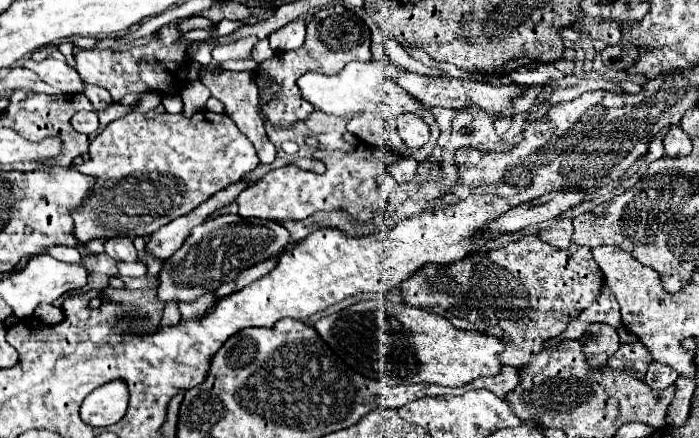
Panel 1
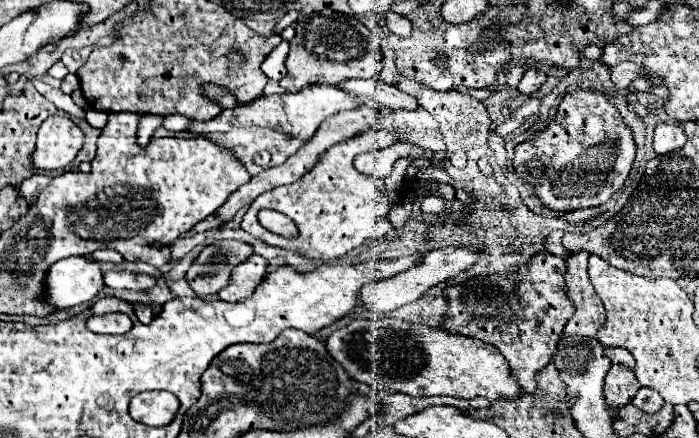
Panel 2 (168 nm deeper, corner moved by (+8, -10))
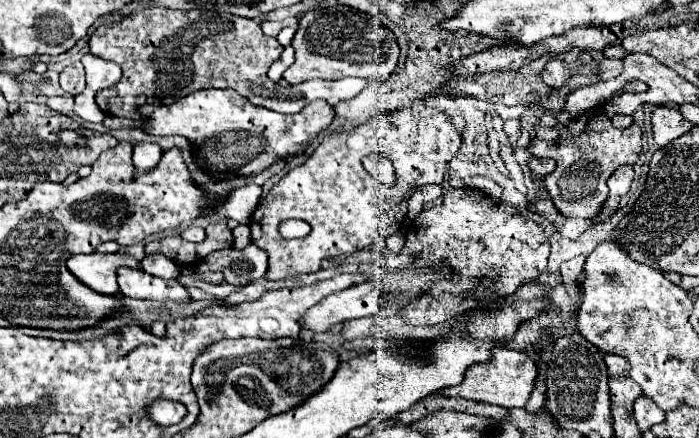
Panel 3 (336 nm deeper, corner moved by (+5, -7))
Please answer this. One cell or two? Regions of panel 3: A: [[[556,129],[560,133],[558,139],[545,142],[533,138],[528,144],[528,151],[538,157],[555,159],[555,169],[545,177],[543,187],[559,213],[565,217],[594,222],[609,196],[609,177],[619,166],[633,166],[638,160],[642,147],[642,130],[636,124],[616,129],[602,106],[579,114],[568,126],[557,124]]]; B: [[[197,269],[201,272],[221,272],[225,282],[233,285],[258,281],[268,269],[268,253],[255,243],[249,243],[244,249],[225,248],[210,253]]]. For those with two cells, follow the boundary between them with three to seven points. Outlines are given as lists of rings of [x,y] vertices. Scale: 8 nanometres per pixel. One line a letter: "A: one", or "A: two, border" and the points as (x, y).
A: one
B: one

